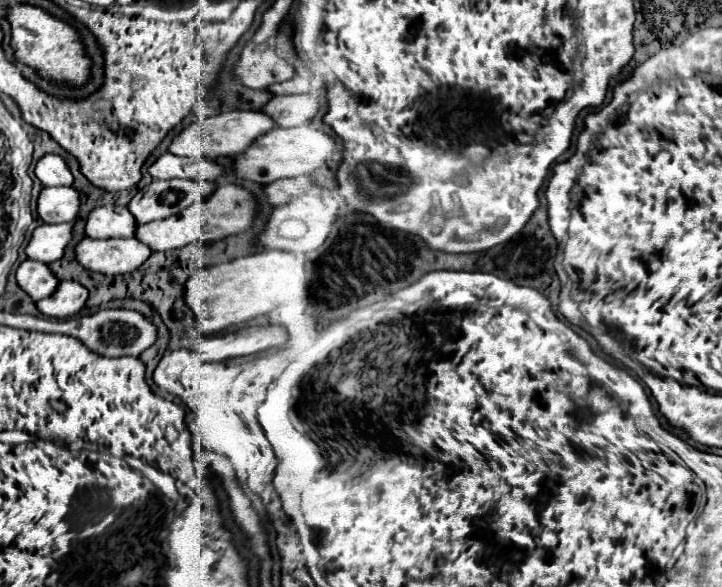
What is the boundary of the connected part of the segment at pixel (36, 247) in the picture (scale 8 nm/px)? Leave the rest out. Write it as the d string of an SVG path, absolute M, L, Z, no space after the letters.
M41 224L35 228L29 244L27 244L27 256L29 260L41 260L45 264L51 264L59 258L63 258L63 252L67 250L67 244L73 236L73 224Z

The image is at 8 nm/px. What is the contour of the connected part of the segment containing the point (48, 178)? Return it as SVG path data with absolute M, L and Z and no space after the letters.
M59 154L43 156L35 166L35 176L43 186L71 186L75 180L65 158Z

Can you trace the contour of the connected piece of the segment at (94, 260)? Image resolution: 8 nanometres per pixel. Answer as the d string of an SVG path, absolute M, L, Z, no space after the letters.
M83 238L75 248L79 264L101 274L127 274L137 270L153 252L135 238L95 240Z

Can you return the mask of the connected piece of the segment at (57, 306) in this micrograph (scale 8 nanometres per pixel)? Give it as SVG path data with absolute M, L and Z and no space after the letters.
M69 280L61 282L59 290L55 290L49 298L39 300L37 308L51 318L69 318L75 316L85 306L87 298L89 298L87 288L81 288L81 284Z

